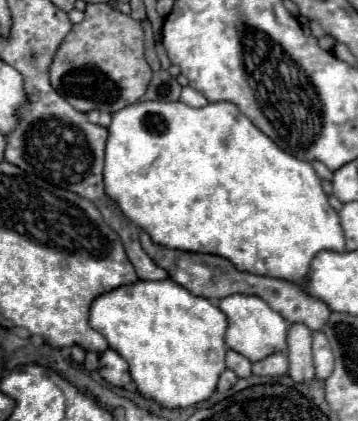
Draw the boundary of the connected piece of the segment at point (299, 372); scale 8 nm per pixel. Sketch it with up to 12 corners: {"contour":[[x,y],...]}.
{"contour":[[290,324],[286,356],[292,380],[314,380],[312,330]]}

